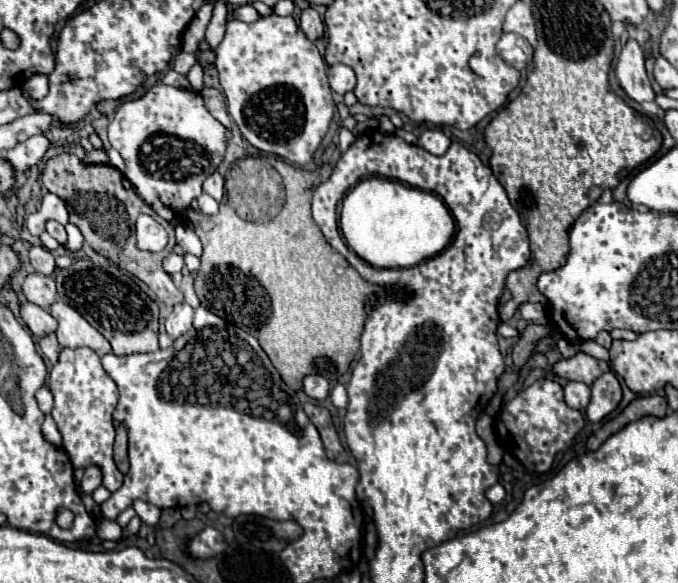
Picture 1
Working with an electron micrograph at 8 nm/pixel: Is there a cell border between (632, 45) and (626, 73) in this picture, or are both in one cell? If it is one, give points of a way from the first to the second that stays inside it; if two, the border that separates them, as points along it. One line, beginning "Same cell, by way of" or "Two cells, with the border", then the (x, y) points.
Same cell, by way of (626, 55)

